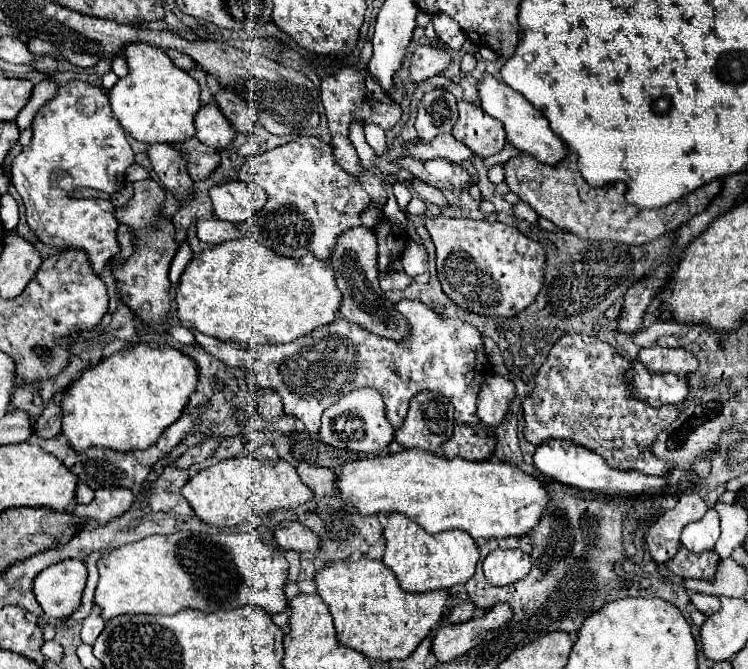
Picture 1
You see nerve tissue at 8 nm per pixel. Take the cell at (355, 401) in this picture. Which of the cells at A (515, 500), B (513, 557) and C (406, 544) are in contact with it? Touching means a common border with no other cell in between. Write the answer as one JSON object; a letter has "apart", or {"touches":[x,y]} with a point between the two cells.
{"A":{"touches":[372,455]},"B":"apart","C":"apart"}

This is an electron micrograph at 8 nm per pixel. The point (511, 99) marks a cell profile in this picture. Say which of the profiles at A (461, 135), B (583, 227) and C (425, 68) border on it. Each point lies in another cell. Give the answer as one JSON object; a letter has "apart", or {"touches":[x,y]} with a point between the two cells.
{"A":{"touches":[496,119]},"B":{"touches":[543,161]},"C":"apart"}

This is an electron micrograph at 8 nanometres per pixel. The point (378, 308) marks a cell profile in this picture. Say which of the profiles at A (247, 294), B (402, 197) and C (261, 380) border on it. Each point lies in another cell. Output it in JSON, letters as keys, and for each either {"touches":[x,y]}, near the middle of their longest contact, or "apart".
{"A":{"touches":[336,287]},"B":"apart","C":{"touches":[377,333]}}

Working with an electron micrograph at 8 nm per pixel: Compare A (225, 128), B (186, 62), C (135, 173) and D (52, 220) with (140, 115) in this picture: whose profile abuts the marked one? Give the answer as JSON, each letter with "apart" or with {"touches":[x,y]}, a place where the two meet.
{"A":{"touches":[193,120]},"B":{"touches":[174,63]},"C":"apart","D":{"touches":[114,114]}}

